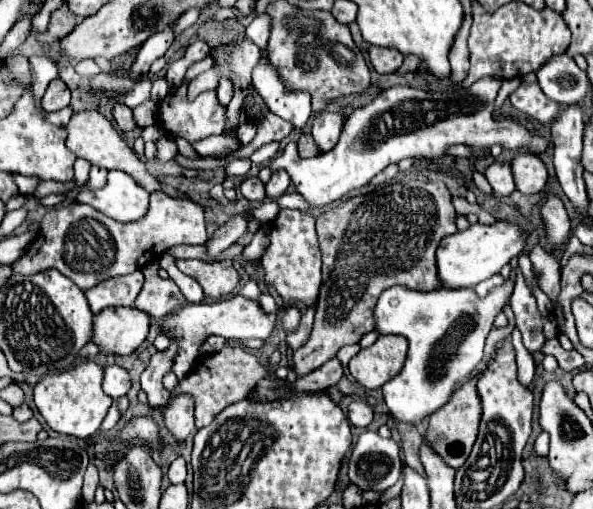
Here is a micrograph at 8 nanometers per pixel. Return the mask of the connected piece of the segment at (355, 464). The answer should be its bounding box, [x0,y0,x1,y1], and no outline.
[348,431,400,493]

